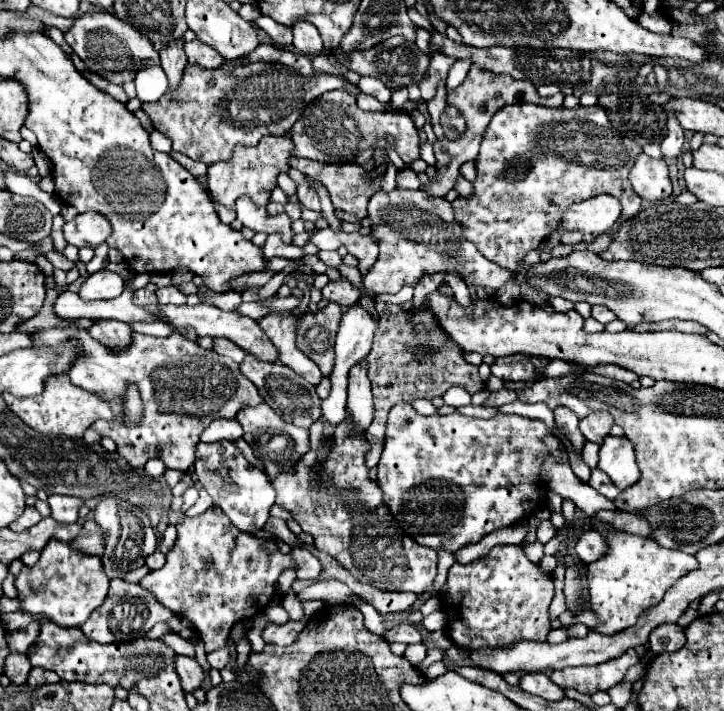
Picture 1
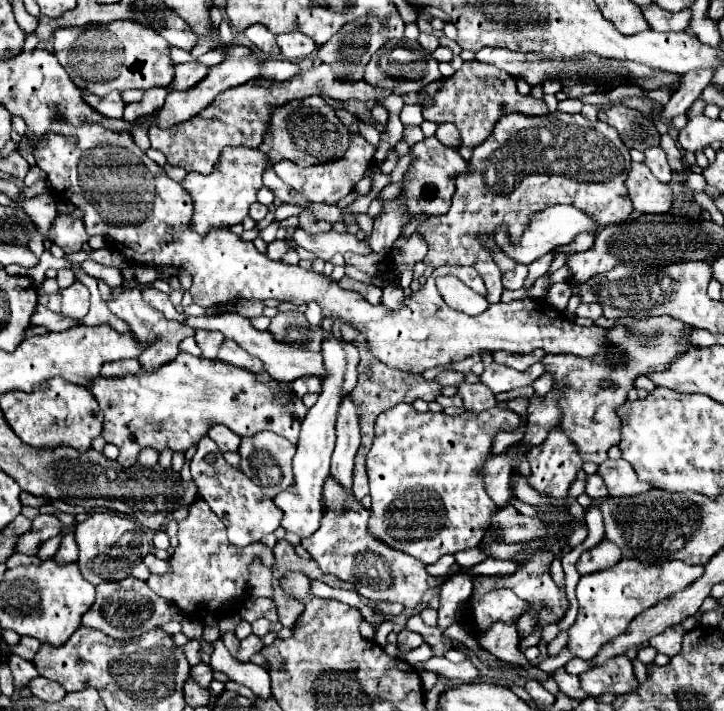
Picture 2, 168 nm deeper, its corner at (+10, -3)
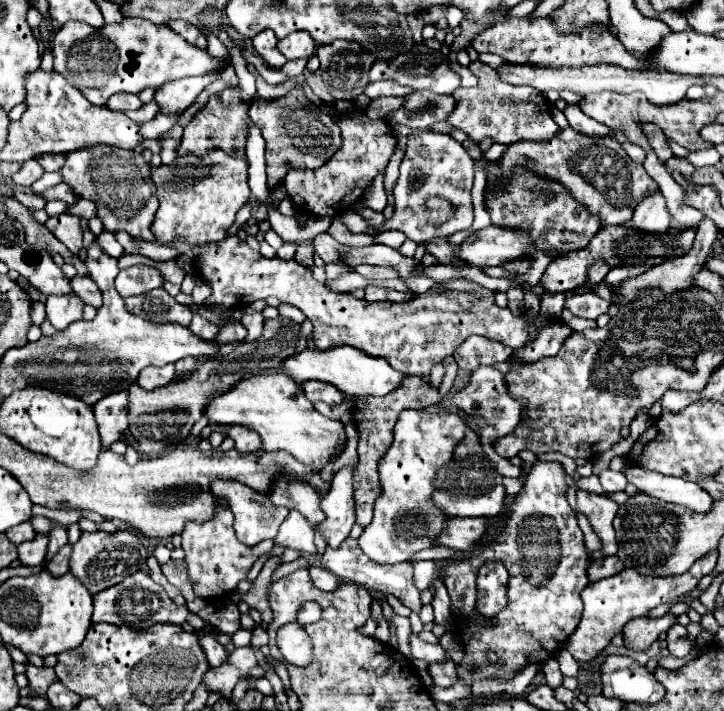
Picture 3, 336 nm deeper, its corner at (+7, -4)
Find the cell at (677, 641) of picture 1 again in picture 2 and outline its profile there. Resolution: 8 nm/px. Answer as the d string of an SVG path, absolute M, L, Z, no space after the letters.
M675 624L675 626L663 630L661 634L653 636L653 638L649 640L649 644L651 644L659 654L675 656L675 654L679 654L679 650L681 650L683 634L685 634L685 628L683 628L681 624Z

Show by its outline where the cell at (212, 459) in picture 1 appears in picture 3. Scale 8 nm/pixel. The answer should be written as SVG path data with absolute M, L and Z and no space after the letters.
M214 481L212 483L212 493L228 503L230 511L234 513L236 537L244 545L256 545L264 539L274 539L276 533L278 533L278 527L284 521L284 517L288 517L288 509L272 505L272 501L268 501L266 495L260 495L254 489L250 489L246 485L240 485L238 481Z

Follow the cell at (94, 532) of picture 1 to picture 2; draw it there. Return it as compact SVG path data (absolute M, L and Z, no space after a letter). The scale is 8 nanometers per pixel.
M67 532L61 540L61 546L55 554L55 562L57 564L69 564L69 562L75 562L77 560L77 554L79 554L79 548L77 548L77 542L75 542L75 534L73 532Z

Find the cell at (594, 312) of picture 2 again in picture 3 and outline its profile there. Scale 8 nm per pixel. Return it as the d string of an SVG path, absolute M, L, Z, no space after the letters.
M584 293L584 295L570 295L566 299L564 307L572 315L578 315L578 317L584 317L584 319L598 319L602 313L608 311L610 303L604 301L604 299L600 299L594 293Z

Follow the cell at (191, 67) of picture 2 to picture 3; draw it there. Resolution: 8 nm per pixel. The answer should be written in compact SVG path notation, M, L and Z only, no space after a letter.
M214 71L200 77L184 77L180 81L168 81L168 85L160 85L154 97L156 105L160 107L160 113L182 113L194 103L198 93L206 85L220 79L220 75L222 71Z

